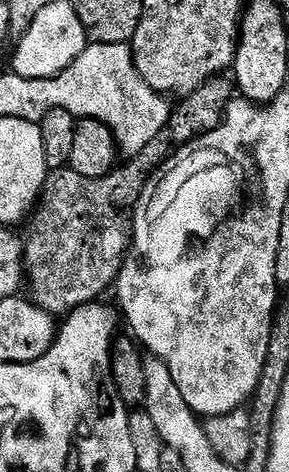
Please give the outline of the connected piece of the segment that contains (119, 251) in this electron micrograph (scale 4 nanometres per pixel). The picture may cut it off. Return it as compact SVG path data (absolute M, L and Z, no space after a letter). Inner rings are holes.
M211 77L172 107L159 136L143 152L128 159L126 166L118 165L104 178L79 176L79 172L68 168L46 173L41 197L23 233L27 294L33 303L51 315L68 316L80 306L96 303L100 299L97 297L116 283L131 245L130 211L137 205L145 183L175 147L180 148L214 130L234 97L235 86L228 77Z

